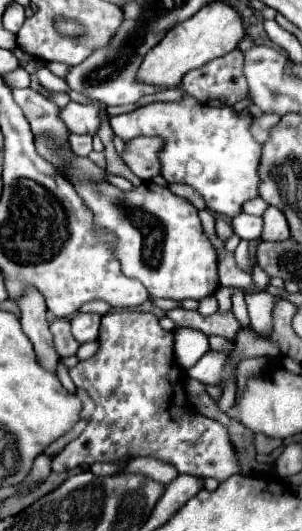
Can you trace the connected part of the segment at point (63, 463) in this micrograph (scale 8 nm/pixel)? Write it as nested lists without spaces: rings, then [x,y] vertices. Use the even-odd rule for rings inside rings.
[[[122,311],[108,313],[102,317],[98,353],[87,360],[80,361],[70,369],[70,377],[76,387],[84,387],[96,403],[94,419],[90,419],[88,427],[82,435],[70,441],[52,461],[52,471],[68,471],[80,465],[92,465],[96,461],[120,461],[124,457],[142,457],[152,455],[156,459],[164,459],[172,463],[180,473],[196,475],[196,477],[214,477],[216,481],[224,481],[230,475],[238,473],[238,461],[234,457],[234,449],[228,441],[226,429],[208,417],[202,417],[192,411],[186,401],[184,391],[184,375],[180,377],[178,365],[172,355],[174,337],[170,331],[164,331],[158,325],[158,317],[152,313],[140,311]]]

